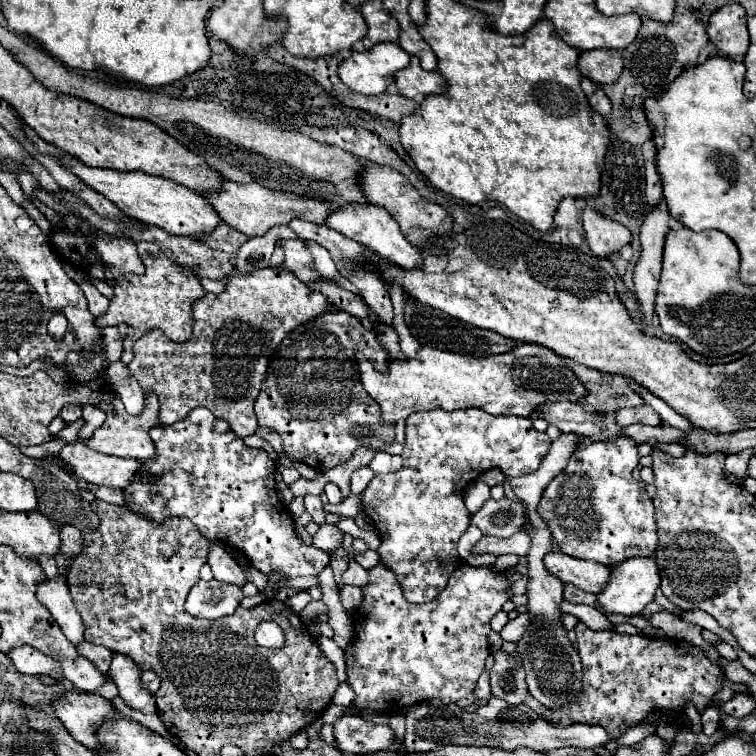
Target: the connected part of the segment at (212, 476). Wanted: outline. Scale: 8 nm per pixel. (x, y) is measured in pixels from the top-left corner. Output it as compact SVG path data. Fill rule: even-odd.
M195 408L191 416L187 416L187 420L181 420L179 424L153 428L151 438L155 442L155 456L143 462L139 480L135 480L131 488L125 488L125 494L131 496L133 512L155 522L163 522L169 516L185 516L199 528L199 532L207 540L239 548L263 574L283 572L289 578L317 576L329 564L327 552L315 546L307 546L297 538L293 518L289 510L285 512L275 492L275 462L271 460L269 468L269 454L265 450L245 446L243 440L235 436L227 424L223 424L223 420L215 418L203 408Z

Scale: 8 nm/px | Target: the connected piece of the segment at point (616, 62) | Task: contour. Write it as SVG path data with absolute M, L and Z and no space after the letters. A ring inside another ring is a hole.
M611 48L589 50L579 54L577 68L583 78L589 78L595 84L611 84L619 78L623 70L623 60L621 54Z

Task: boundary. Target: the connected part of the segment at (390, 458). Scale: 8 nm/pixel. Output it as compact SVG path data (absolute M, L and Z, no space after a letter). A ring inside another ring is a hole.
M378 452L376 457L369 463L369 467L375 474L395 472L403 465L402 457L399 455L391 455L386 452Z

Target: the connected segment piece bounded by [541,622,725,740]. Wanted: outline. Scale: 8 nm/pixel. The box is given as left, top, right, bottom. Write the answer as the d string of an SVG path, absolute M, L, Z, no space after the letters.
M577 622L573 630L583 664L583 694L567 708L547 708L541 714L541 718L555 726L599 724L611 734L611 740L619 740L627 728L641 724L649 714L659 710L683 714L685 704L693 700L693 706L701 714L711 704L711 696L721 690L725 678L723 668L711 662L703 648L685 640L681 646L669 638L627 636L615 630L597 632L583 622Z

